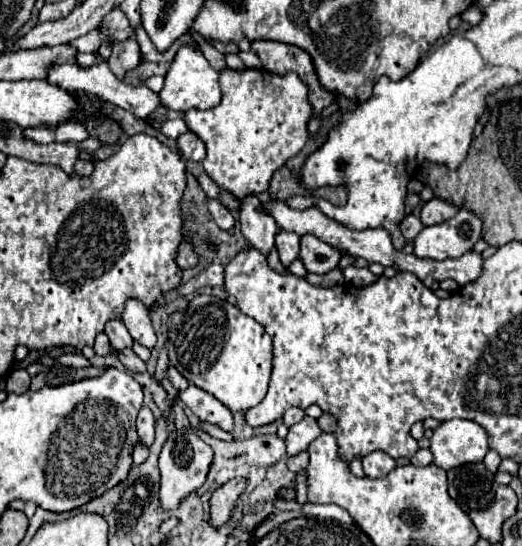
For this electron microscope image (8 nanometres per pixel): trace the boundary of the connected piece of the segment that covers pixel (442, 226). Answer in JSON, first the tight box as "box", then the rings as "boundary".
{"box":[413,209,483,259],"boundary":[[[461,209],[453,219],[425,227],[413,241],[415,257],[419,259],[459,259],[469,253],[481,239],[483,223],[469,209]]]}

